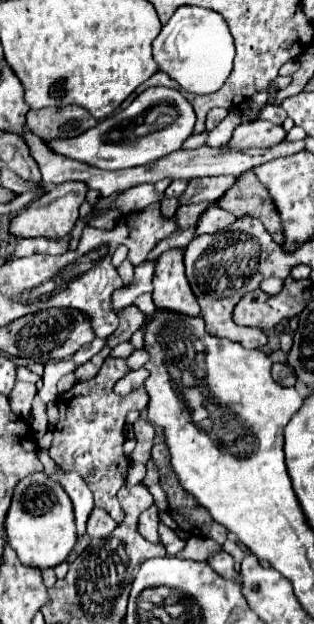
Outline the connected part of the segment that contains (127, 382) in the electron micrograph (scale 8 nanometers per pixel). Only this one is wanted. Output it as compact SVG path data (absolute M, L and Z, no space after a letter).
M145 369L129 371L121 381L117 381L117 385L113 387L113 391L115 391L117 395L127 395L127 393L131 393L133 389L141 387L143 381L145 381L145 377L147 377L147 371L145 371Z

